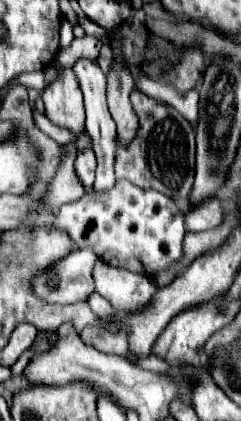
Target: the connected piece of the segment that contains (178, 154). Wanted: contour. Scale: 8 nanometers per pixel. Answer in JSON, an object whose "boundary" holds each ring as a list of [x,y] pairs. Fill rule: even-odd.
{"boundary":[[[133,90],[131,104],[139,114],[141,128],[135,140],[129,146],[117,144],[117,160],[115,160],[115,176],[117,180],[127,180],[139,188],[159,190],[161,194],[183,200],[191,194],[193,176],[195,176],[195,130],[193,126],[169,104],[153,100],[151,96]]]}

